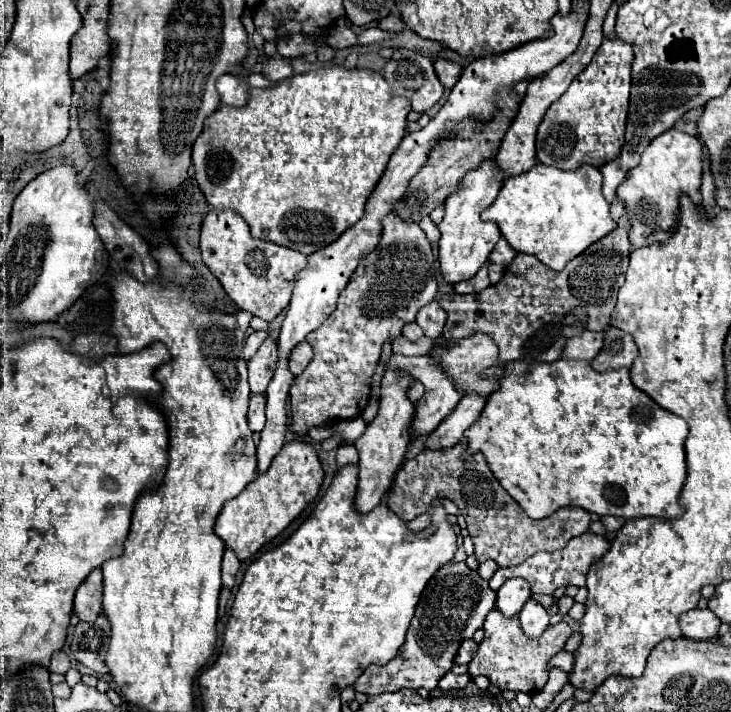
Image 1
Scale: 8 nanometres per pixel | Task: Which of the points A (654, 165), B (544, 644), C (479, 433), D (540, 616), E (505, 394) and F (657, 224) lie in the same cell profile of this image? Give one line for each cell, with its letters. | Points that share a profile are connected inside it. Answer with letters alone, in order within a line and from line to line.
A F
B
C E
D

